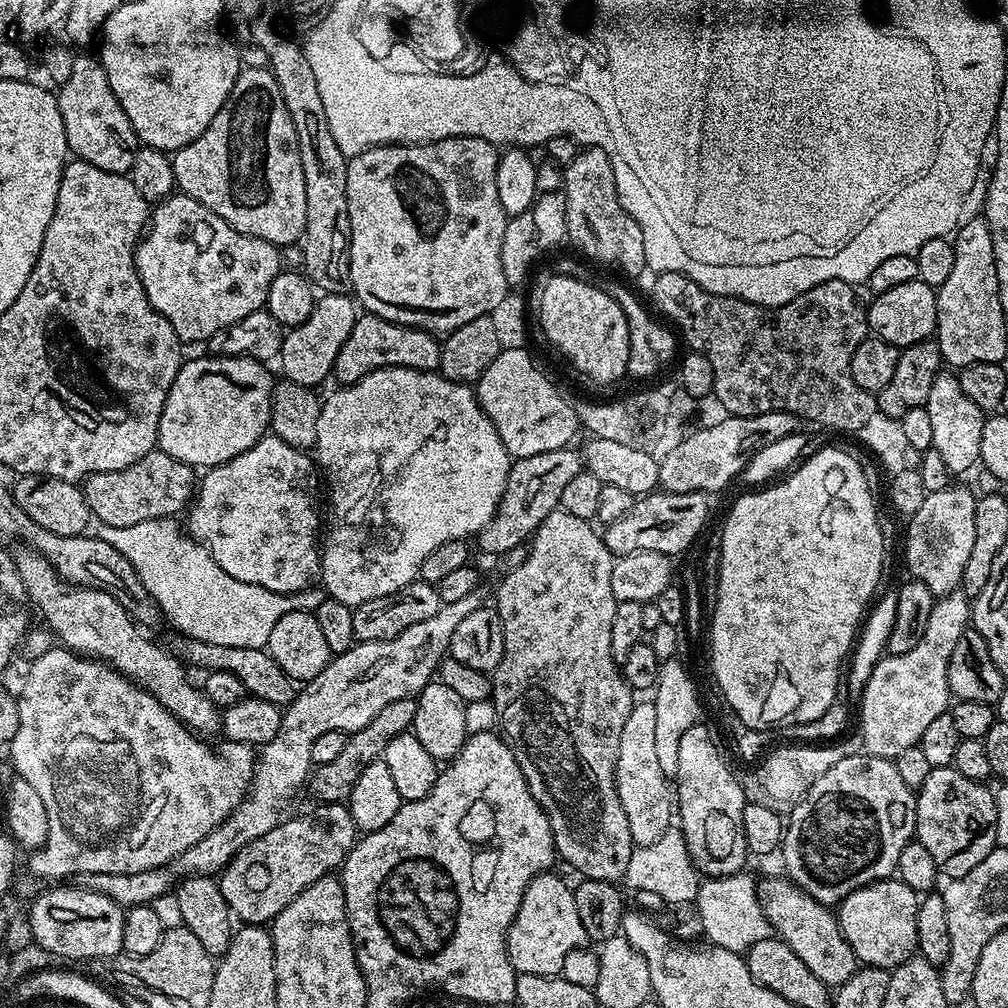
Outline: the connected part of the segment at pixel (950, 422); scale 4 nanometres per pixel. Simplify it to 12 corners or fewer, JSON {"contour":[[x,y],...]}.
{"contour":[[941,372],[925,408],[949,473],[980,464],[986,413]]}

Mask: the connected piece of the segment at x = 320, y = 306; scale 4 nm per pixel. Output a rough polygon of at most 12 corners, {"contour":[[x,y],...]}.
{"contour":[[347,293],[321,295],[281,339],[283,377],[317,387],[358,319]]}

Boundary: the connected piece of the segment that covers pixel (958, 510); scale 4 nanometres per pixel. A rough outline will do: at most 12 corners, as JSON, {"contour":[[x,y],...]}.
{"contour":[[928,493],[907,521],[911,579],[961,587],[977,493]]}

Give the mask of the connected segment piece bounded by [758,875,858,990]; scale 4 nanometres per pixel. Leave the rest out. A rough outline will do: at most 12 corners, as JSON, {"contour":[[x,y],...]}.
{"contour":[[791,880],[758,884],[773,933],[829,989],[858,961],[837,913]]}

